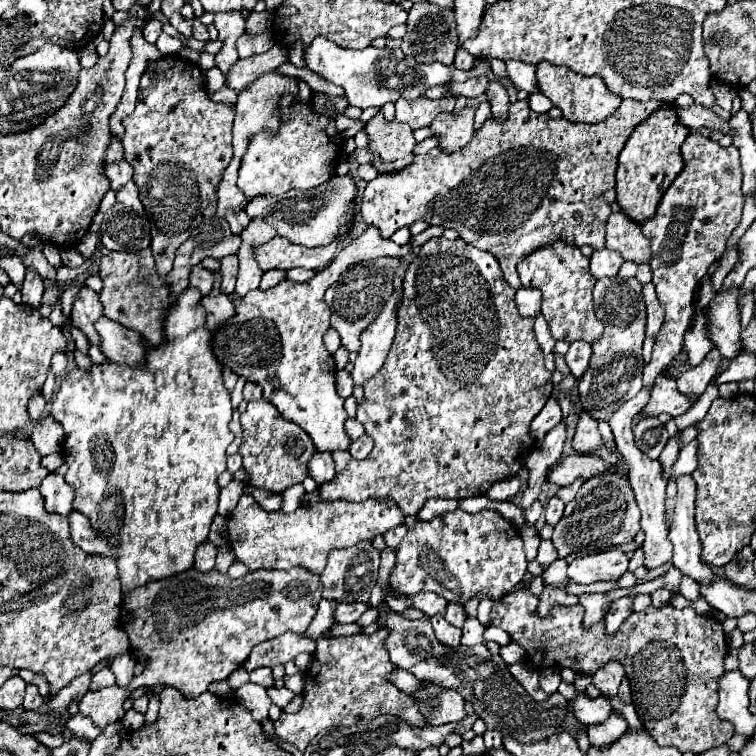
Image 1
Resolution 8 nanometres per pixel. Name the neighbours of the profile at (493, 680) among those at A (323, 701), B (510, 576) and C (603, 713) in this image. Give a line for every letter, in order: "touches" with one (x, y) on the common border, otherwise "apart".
A: touches (386, 647)
B: apart
C: touches (577, 716)

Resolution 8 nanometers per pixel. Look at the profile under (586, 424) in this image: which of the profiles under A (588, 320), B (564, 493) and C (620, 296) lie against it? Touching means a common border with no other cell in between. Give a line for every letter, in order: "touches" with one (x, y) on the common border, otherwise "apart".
A: apart
B: apart
C: touches (589, 414)

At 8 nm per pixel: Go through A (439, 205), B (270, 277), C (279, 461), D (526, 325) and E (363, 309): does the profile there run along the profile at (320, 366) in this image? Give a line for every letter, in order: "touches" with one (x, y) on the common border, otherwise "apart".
A: touches (378, 230)
B: touches (271, 286)
C: touches (282, 415)
D: touches (431, 238)
E: touches (345, 270)

